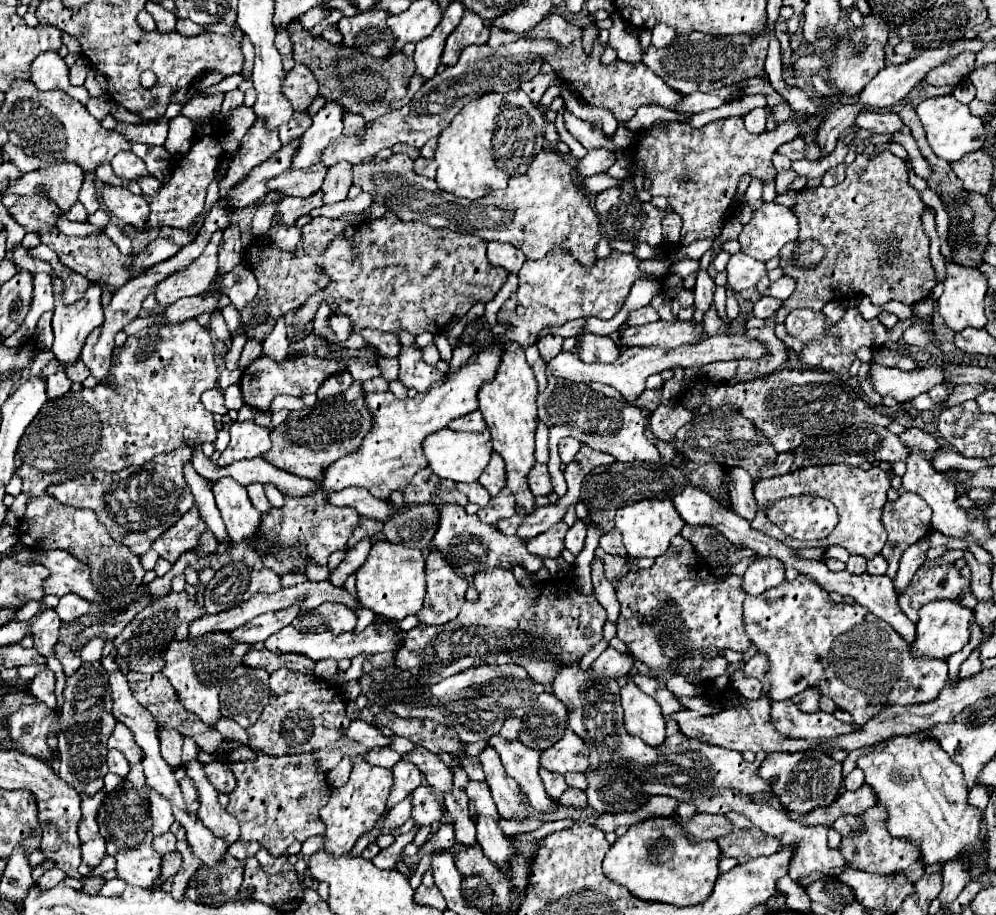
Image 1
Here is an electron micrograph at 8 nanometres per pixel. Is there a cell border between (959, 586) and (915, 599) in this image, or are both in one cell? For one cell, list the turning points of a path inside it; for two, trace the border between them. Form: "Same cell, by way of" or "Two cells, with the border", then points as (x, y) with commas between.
Same cell, by way of (939, 593), (918, 598)

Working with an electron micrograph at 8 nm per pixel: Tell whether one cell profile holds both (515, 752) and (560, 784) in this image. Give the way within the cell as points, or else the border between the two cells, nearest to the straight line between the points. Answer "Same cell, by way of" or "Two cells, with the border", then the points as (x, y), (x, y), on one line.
Two cells, with the border (540, 766), (539, 773), (542, 782), (544, 783), (546, 794), (548, 794), (548, 798), (552, 799), (553, 803), (559, 803)

